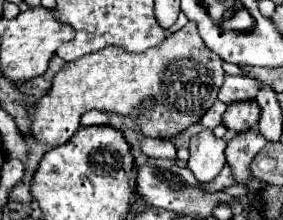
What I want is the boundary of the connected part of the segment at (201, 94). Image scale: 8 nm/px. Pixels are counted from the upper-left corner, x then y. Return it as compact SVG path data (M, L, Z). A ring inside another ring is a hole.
M189 21L183 29L171 33L161 45L151 47L143 53L131 53L127 49L107 45L101 51L89 53L77 61L65 63L65 67L55 75L51 91L43 99L39 99L35 105L35 111L31 115L31 119L33 119L31 133L39 143L61 145L67 141L67 137L71 137L79 129L79 117L85 111L99 109L99 111L121 113L121 115L129 115L129 117L137 119L141 131L147 137L173 137L173 135L185 131L191 123L199 121L199 117L203 117L203 113L207 111L207 105L211 105L217 99L219 85L223 83L223 77L225 77L221 65L223 65L223 59L217 53L213 53L211 49L207 49L207 45L203 45L203 39L199 37L199 29L197 29L195 21ZM147 97L155 97L157 105L149 111L139 113L137 107Z

